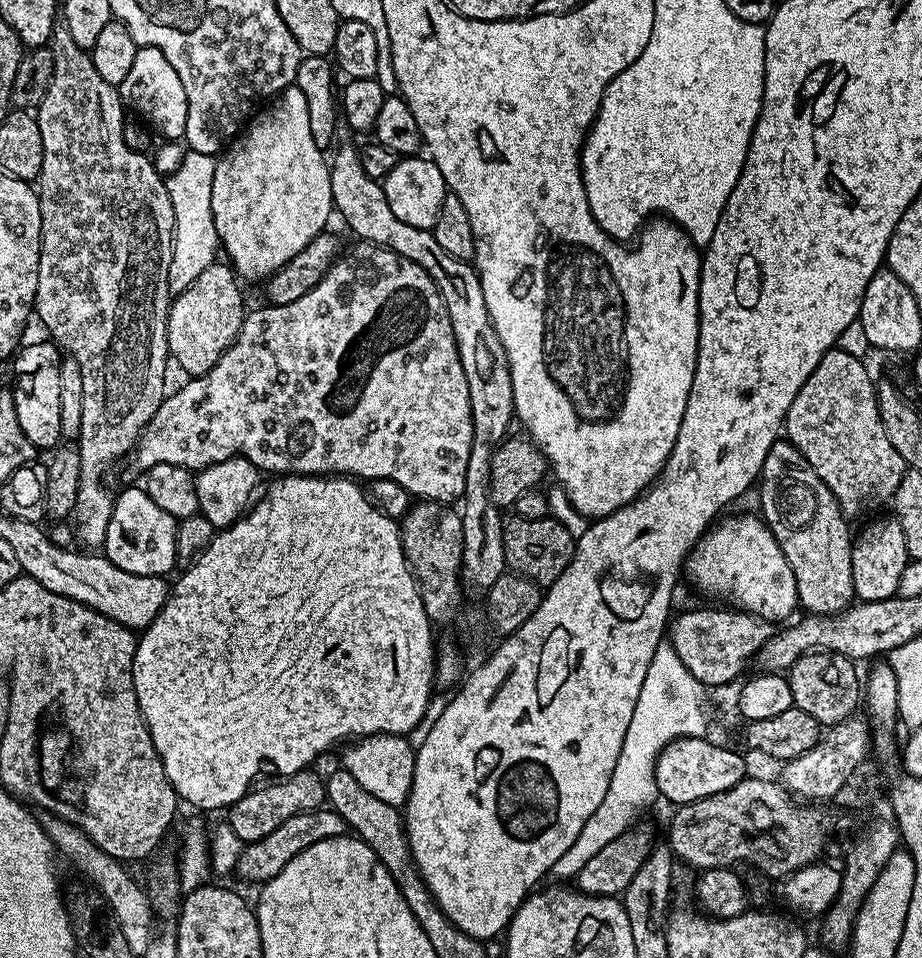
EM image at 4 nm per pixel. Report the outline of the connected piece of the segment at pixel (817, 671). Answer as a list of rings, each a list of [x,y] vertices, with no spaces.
[[[809,654],[801,656],[787,677],[792,691],[792,703],[798,710],[806,710],[810,718],[822,726],[835,726],[857,715],[856,707],[862,704],[862,676],[856,673],[857,665],[844,656]]]

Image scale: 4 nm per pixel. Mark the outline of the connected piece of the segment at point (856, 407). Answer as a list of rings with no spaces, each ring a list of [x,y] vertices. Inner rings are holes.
[[[838,347],[829,350],[822,362],[814,366],[814,374],[806,378],[802,390],[798,390],[798,398],[794,398],[786,421],[787,439],[796,445],[808,465],[820,475],[820,480],[832,491],[848,518],[866,511],[879,500],[891,501],[900,477],[906,471],[898,450],[890,446],[888,431],[884,428],[884,419],[880,417],[880,407],[876,401],[876,384],[866,364],[863,359],[846,354]]]

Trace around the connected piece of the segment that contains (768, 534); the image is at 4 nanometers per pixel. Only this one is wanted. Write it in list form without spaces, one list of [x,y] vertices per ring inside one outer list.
[[[759,515],[732,516],[721,528],[709,527],[686,561],[686,576],[708,596],[728,596],[739,611],[777,622],[797,611],[800,599],[794,570],[771,529]]]

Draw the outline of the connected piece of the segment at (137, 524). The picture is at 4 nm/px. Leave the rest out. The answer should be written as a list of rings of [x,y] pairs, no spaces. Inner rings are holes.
[[[143,487],[128,488],[124,493],[115,497],[112,513],[110,514],[110,526],[106,532],[106,538],[102,545],[103,555],[111,564],[126,570],[130,574],[139,576],[162,576],[167,577],[168,571],[172,567],[177,567],[178,561],[176,556],[176,531],[178,521],[175,516],[171,516],[150,498]]]

